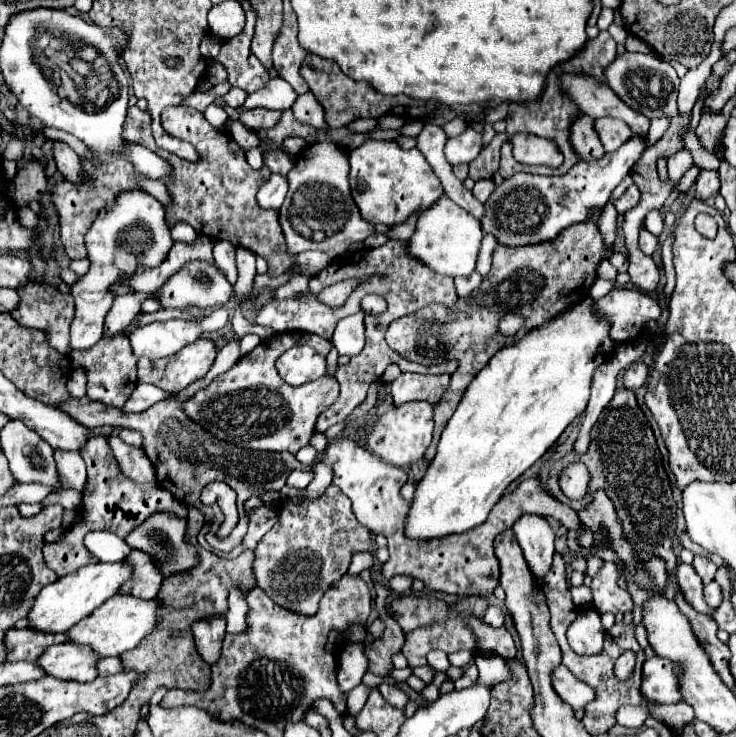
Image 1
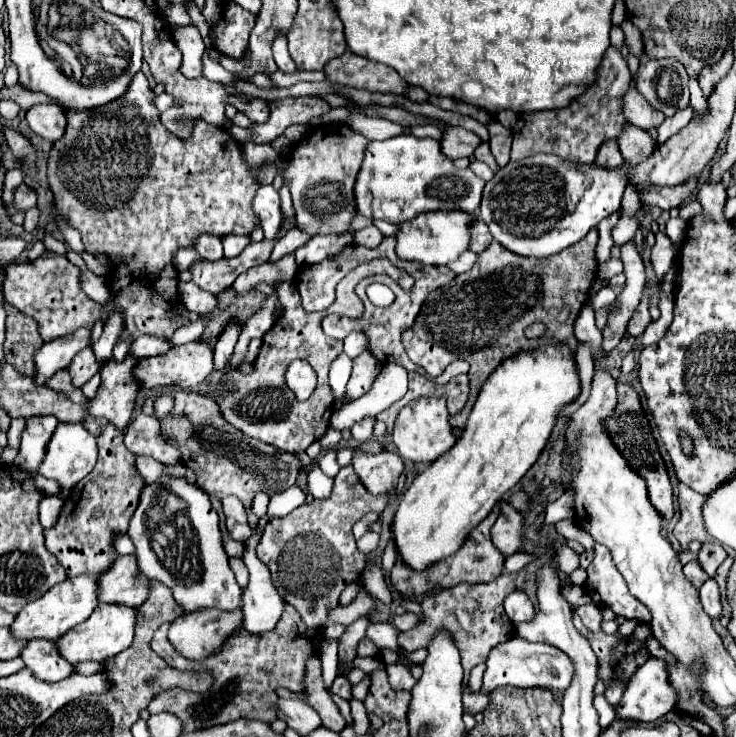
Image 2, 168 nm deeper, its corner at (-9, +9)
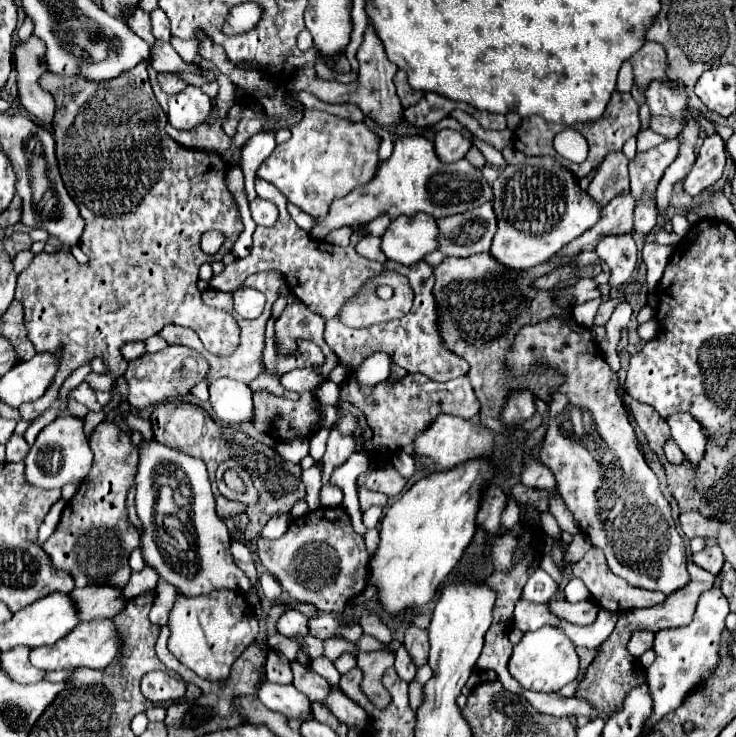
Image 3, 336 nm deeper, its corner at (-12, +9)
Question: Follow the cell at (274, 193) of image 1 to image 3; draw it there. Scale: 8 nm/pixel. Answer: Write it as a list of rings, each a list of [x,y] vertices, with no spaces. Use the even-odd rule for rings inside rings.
[[[256,198],[250,204],[250,212],[252,212],[252,218],[258,226],[272,226],[278,220],[278,208],[272,202],[262,200],[262,198]]]

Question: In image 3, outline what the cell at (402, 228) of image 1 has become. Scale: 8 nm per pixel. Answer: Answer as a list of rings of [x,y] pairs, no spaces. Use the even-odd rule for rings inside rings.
[[[380,216],[380,218],[364,224],[364,226],[366,226],[366,232],[370,232],[370,234],[374,234],[374,236],[382,236],[382,234],[386,232],[388,224],[390,224],[390,218],[388,218],[388,216]]]

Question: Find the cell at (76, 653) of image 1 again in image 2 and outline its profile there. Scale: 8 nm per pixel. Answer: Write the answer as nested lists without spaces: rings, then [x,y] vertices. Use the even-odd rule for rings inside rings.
[[[29,640],[19,654],[25,668],[43,682],[57,682],[73,674],[73,666],[53,652],[53,644],[49,640]]]

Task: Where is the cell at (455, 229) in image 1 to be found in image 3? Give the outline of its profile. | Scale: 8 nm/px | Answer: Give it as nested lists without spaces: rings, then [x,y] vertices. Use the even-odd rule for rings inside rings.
[[[398,216],[382,236],[382,252],[404,266],[412,266],[438,250],[440,228],[434,216]]]

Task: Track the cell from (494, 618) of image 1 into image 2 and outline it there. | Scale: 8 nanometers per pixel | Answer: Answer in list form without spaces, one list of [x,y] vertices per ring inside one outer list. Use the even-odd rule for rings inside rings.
[[[515,590],[505,598],[505,612],[511,622],[529,622],[535,618],[535,608],[523,590]]]

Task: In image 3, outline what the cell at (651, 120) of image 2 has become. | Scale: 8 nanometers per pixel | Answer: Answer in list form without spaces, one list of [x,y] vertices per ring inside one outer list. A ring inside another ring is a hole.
[[[650,116],[650,128],[662,136],[676,138],[680,132],[680,120],[676,118],[660,118],[660,116]]]

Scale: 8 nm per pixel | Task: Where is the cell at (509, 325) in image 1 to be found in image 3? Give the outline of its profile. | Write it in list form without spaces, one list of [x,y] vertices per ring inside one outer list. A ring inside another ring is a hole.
[[[548,318],[544,322],[524,326],[514,340],[512,352],[506,356],[506,364],[512,376],[526,374],[532,364],[548,364],[566,374],[564,386],[554,394],[550,404],[550,426],[540,452],[542,462],[554,472],[556,488],[562,494],[568,510],[574,514],[580,530],[590,538],[594,546],[600,546],[606,554],[608,566],[616,576],[622,576],[630,586],[654,590],[670,596],[684,588],[690,580],[686,572],[686,548],[684,540],[676,532],[670,516],[670,504],[660,492],[656,474],[646,464],[642,452],[636,448],[636,434],[628,422],[626,408],[618,396],[618,374],[606,364],[598,344],[590,330],[576,322],[564,322],[560,318]]]

